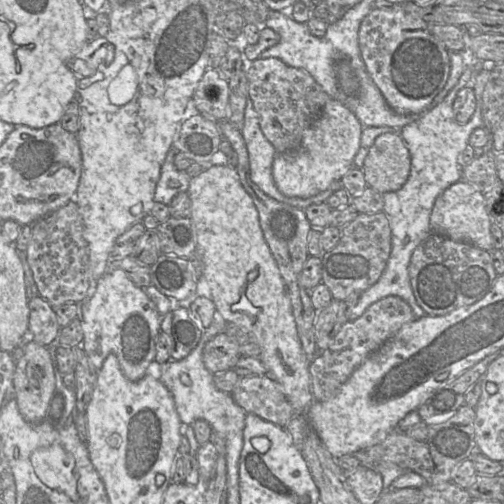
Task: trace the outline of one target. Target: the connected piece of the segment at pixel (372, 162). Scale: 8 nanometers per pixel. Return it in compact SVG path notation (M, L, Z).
M383 133L371 146L362 167L367 186L384 194L401 189L411 172L411 155L400 133Z

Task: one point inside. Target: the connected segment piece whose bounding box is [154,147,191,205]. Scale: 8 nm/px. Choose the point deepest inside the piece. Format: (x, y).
(172, 181)

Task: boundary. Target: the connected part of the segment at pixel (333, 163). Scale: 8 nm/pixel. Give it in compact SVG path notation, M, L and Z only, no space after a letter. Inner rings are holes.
M329 98L321 113L304 131L299 146L289 152L277 153L272 176L278 190L288 197L309 198L325 191L353 167L360 147L363 125L354 112L340 101Z

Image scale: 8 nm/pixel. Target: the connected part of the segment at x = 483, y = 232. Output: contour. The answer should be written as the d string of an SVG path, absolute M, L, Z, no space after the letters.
M460 180L448 187L435 201L430 215L431 232L462 241L485 251L495 249L490 231L491 217L482 192L474 185Z

